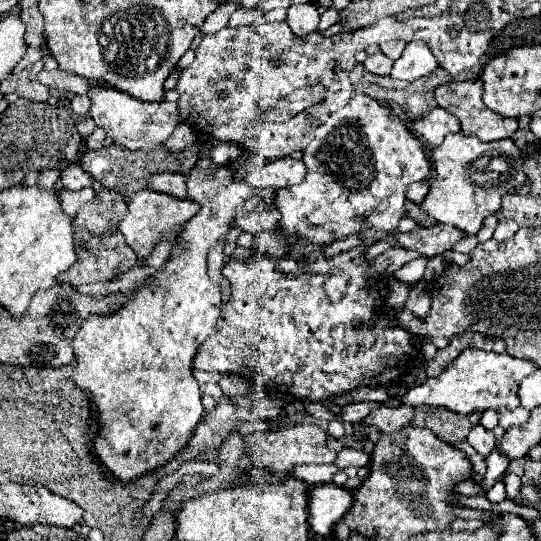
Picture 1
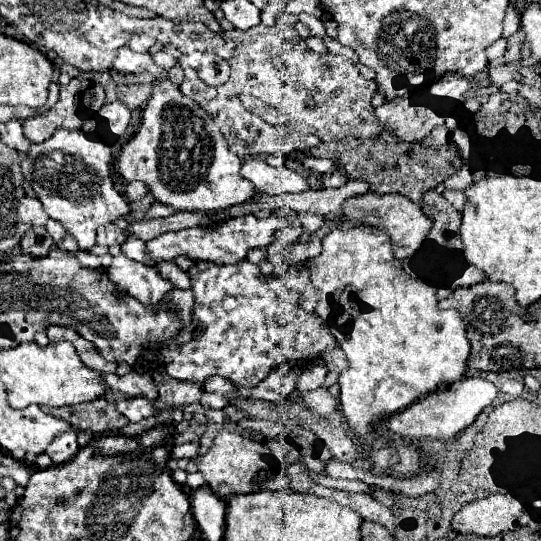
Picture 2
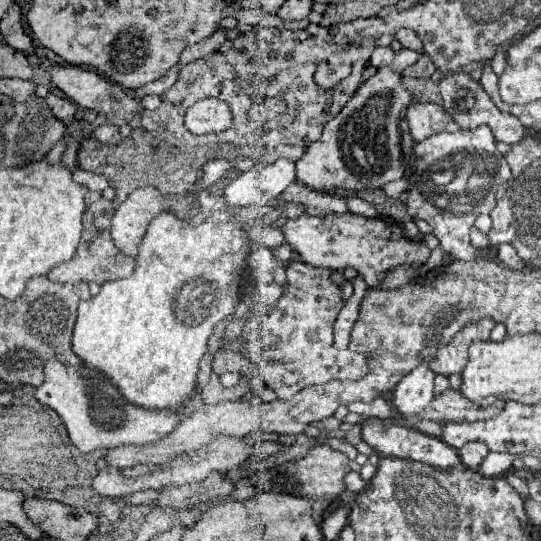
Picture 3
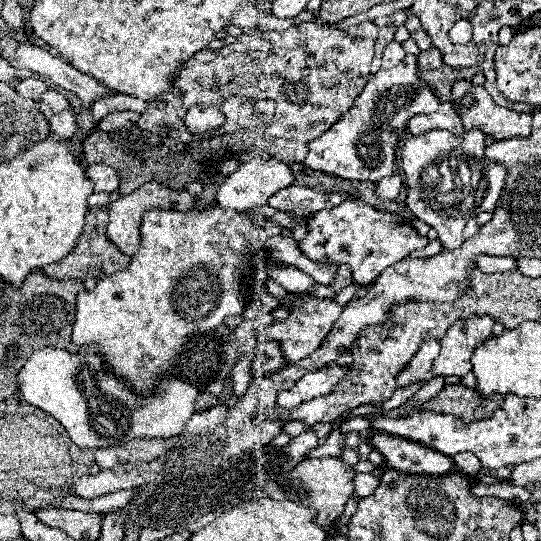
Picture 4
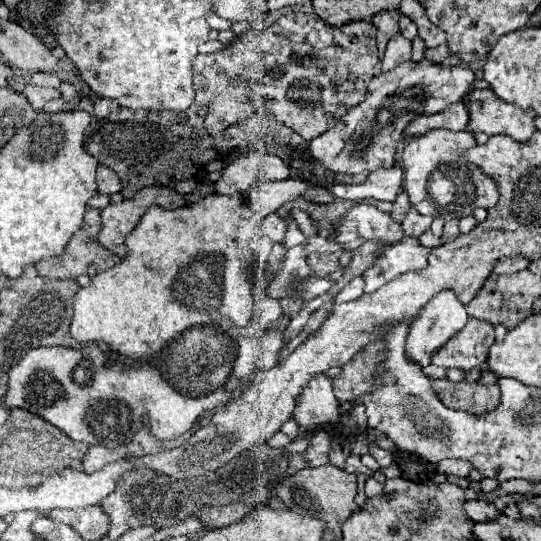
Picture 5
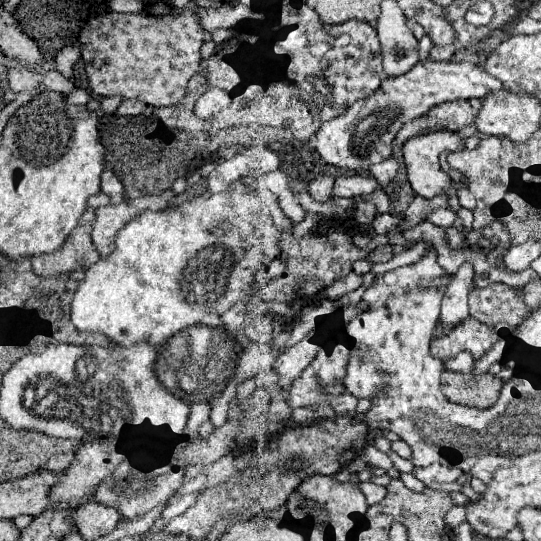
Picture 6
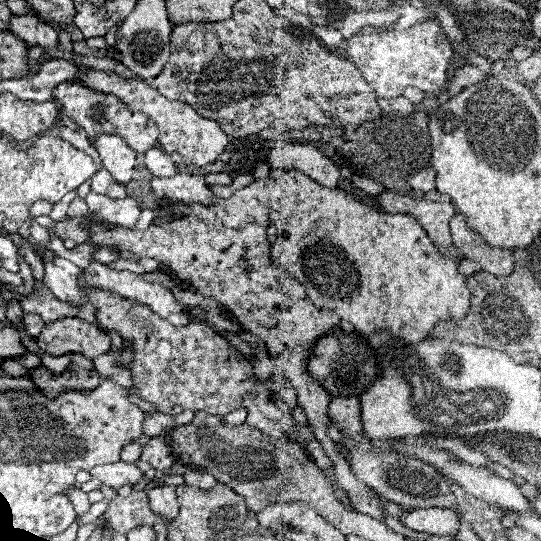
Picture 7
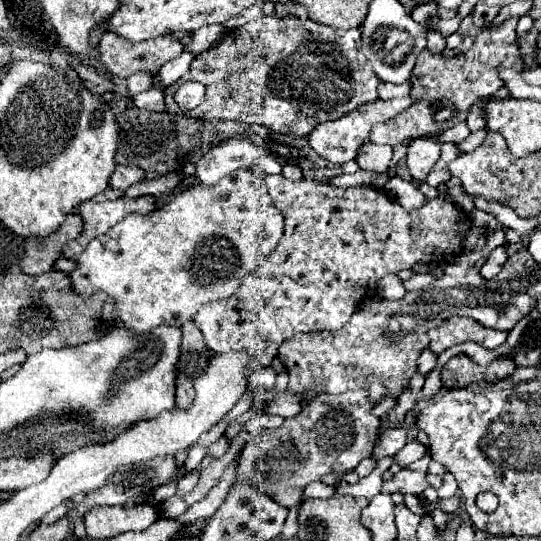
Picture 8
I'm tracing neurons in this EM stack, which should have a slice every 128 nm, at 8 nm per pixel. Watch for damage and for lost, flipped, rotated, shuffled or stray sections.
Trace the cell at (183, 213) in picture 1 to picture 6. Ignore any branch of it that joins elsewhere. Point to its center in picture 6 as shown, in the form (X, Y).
(110, 218)

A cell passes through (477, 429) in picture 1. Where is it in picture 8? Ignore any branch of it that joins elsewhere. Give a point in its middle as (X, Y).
(411, 482)

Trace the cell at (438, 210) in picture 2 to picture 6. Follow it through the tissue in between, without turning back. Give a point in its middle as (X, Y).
(79, 253)

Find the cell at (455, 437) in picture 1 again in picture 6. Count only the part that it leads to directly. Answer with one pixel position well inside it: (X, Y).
(480, 391)

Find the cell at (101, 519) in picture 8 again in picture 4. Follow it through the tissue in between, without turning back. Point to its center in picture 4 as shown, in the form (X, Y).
(82, 526)

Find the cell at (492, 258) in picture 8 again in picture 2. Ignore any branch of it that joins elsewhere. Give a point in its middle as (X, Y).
(137, 408)

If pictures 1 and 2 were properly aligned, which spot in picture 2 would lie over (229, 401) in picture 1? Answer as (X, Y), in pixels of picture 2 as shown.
(311, 401)

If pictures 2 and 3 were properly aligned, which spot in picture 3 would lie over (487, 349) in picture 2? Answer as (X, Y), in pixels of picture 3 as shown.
(53, 349)

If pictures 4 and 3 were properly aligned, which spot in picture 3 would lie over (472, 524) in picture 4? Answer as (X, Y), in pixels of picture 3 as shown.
(472, 524)

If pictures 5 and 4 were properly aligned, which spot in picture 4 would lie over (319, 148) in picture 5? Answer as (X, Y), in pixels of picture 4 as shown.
(319, 148)

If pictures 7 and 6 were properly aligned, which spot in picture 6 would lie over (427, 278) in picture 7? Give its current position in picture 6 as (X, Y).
(113, 278)

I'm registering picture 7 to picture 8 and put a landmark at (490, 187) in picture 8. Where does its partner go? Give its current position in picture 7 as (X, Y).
(50, 187)

